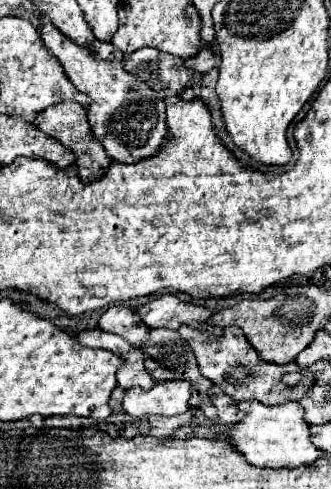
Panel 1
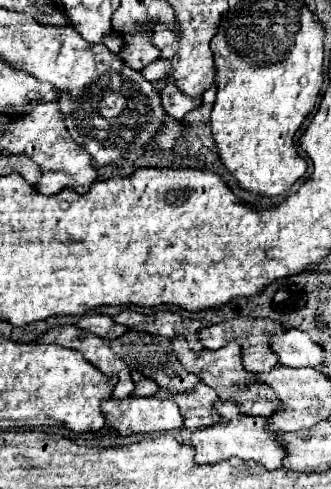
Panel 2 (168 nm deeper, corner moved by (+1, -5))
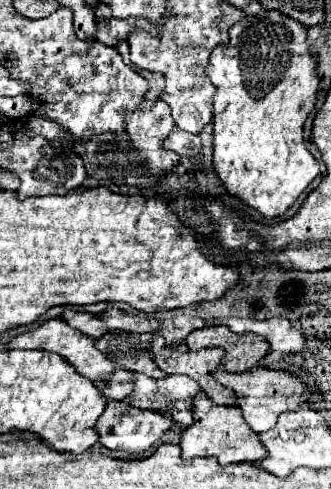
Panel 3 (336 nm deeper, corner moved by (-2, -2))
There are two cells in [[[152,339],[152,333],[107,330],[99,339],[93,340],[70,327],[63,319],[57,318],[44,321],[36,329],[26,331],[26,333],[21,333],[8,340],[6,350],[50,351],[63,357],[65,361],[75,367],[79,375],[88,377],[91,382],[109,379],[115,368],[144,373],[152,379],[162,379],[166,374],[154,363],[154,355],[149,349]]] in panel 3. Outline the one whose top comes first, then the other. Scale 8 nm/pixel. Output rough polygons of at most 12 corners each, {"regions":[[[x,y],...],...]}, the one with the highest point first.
{"regions":[[[61,318],[16,335],[6,350],[55,353],[91,382],[116,365]],[[107,330],[94,345],[116,365],[152,379],[152,333]]]}

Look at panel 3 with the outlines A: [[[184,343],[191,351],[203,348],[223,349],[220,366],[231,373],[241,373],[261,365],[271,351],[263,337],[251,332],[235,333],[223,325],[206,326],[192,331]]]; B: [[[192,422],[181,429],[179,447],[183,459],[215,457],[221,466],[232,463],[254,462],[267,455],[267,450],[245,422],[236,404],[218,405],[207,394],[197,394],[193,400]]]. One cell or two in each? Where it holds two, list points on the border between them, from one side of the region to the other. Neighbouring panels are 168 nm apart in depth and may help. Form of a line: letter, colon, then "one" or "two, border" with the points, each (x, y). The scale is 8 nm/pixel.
A: one
B: one

